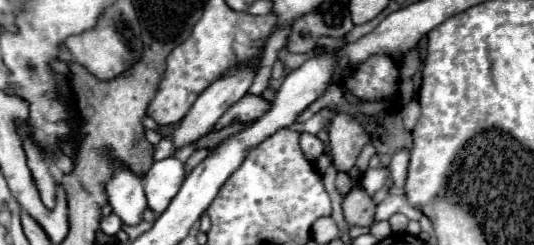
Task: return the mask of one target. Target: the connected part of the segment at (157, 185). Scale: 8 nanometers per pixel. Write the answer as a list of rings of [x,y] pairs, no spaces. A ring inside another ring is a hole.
[[[175,156],[155,162],[143,178],[143,188],[149,208],[157,214],[165,212],[169,202],[179,192],[183,180],[185,180],[185,170]]]

